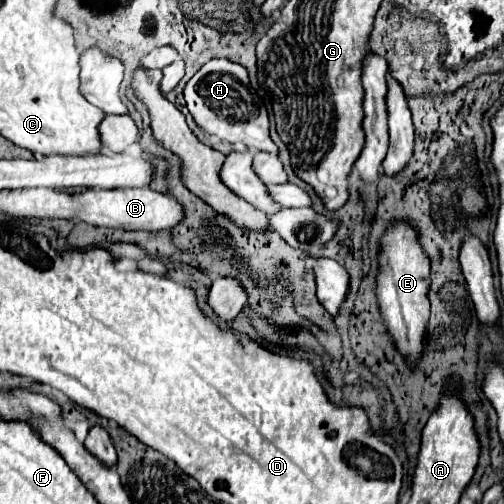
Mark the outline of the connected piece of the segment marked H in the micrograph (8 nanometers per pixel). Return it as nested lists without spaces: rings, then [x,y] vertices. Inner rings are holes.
[[[216,58],[216,60],[210,60],[206,62],[190,80],[188,84],[184,86],[184,100],[186,100],[186,106],[194,118],[194,122],[206,130],[206,134],[212,134],[212,136],[218,136],[220,140],[226,140],[230,144],[236,144],[236,142],[242,142],[250,148],[256,148],[256,150],[262,150],[262,152],[272,152],[272,154],[278,154],[278,146],[272,142],[270,138],[270,118],[268,118],[268,110],[264,106],[258,104],[256,112],[250,110],[246,112],[248,108],[248,98],[250,98],[250,80],[248,80],[248,72],[244,66],[232,62],[232,60],[226,60],[226,58]]]

